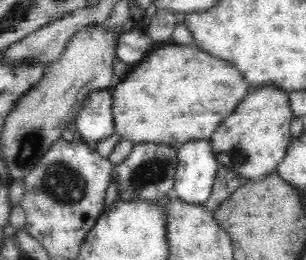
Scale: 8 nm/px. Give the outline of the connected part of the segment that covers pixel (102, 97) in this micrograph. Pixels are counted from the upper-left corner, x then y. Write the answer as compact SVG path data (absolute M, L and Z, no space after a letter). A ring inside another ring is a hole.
M110 90L92 92L74 119L82 141L89 146L94 146L114 133L115 121L112 119L110 93Z

